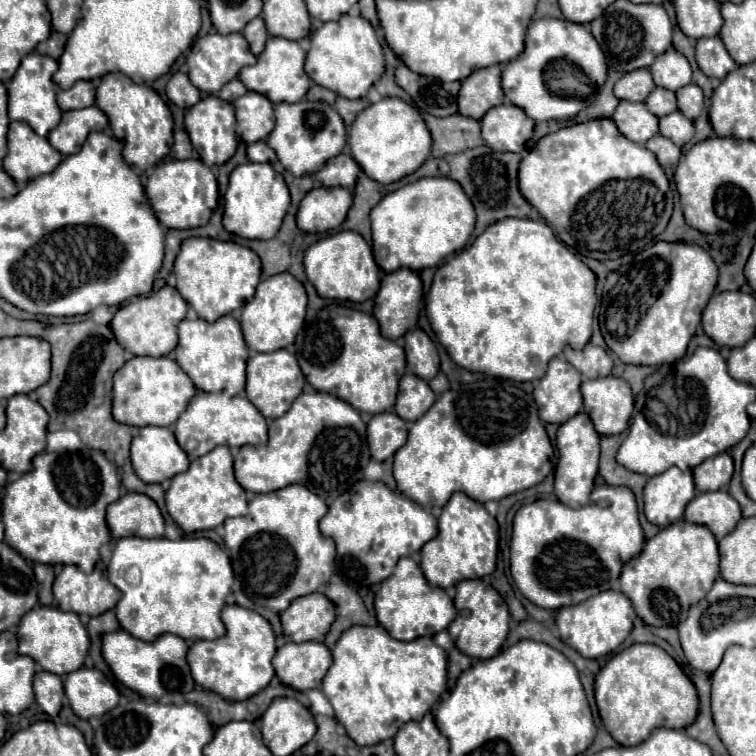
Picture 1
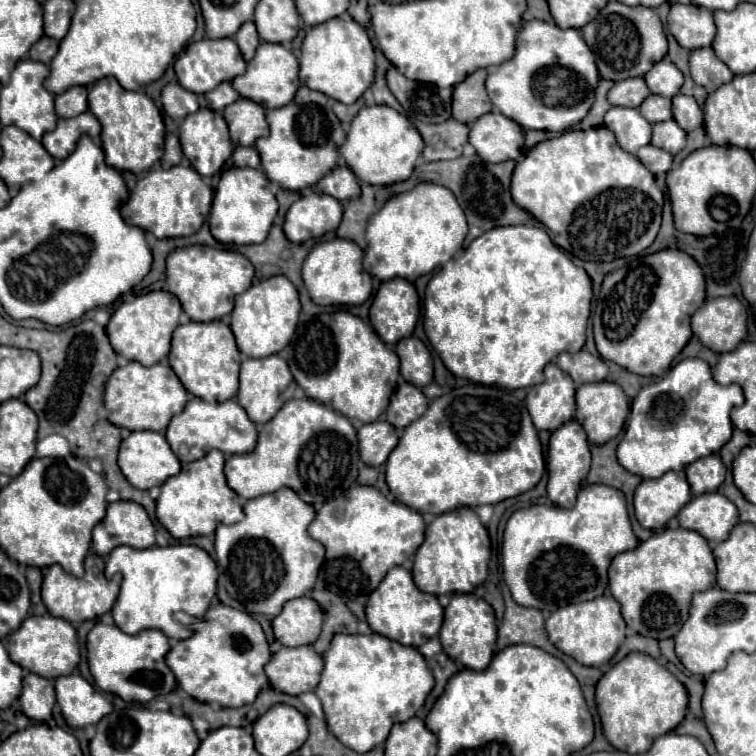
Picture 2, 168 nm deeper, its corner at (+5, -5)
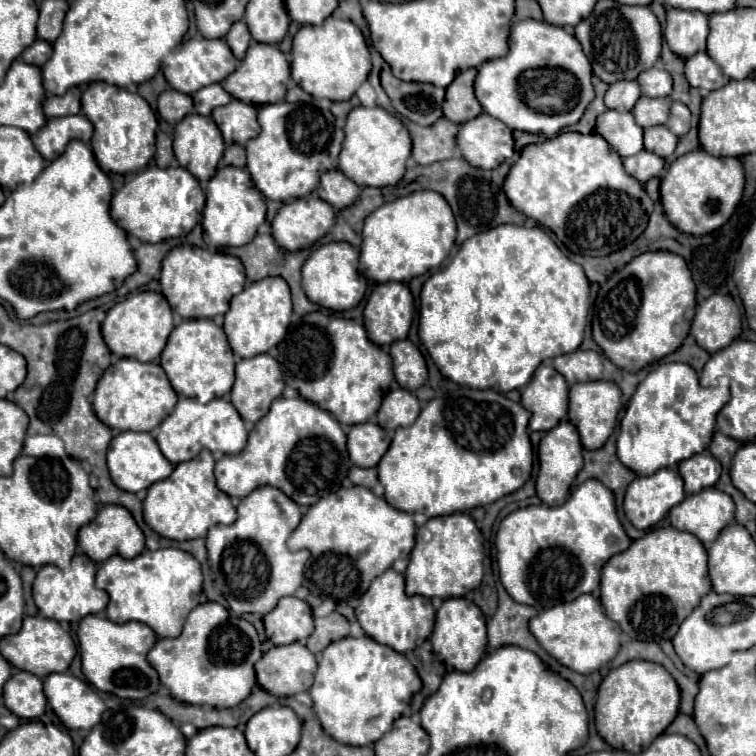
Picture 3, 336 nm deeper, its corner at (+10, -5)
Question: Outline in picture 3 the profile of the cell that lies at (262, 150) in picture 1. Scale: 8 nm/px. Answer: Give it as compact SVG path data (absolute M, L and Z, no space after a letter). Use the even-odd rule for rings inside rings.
M238 144L228 146L228 148L226 148L226 152L224 152L222 162L224 162L224 164L228 164L228 166L244 168L244 166L246 166L246 150L244 150L244 146L238 146Z

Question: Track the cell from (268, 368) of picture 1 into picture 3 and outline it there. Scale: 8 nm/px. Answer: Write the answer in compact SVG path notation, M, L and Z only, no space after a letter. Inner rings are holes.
M258 354L254 358L240 360L236 364L236 382L232 386L230 400L238 410L238 414L242 416L242 420L254 424L268 412L272 400L282 396L282 390L284 390L284 380L282 380L280 364L270 354Z

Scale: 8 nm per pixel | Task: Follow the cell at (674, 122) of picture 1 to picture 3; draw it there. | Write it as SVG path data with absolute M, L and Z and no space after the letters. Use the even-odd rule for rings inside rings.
M652 126L644 130L644 148L662 158L670 156L678 144L678 138L666 126Z

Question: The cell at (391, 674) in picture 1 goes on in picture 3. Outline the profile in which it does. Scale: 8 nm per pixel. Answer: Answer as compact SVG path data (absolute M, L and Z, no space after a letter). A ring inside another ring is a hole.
M370 636L342 638L330 644L318 660L310 696L322 728L340 744L368 746L388 732L412 696L422 688L414 666L406 656L378 644Z

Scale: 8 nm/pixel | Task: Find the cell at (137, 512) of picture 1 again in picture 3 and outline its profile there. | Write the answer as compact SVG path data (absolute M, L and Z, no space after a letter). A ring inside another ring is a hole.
M108 504L108 506L100 508L100 512L96 514L96 518L90 524L86 524L78 530L78 546L84 554L88 554L98 564L108 560L114 554L126 556L130 560L144 550L144 534L126 508L116 506L116 504Z

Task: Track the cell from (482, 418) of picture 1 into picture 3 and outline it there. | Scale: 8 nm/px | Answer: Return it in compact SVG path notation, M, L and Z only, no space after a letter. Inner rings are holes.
M460 388L458 398L430 400L410 428L398 428L384 458L378 462L378 478L386 488L386 502L408 514L422 512L424 516L448 516L468 512L500 500L518 490L532 472L532 444L528 438L530 412L522 404L508 400L496 390Z

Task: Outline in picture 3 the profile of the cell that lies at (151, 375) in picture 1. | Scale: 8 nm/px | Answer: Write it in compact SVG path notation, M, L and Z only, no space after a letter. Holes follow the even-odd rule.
M122 358L110 366L98 380L92 408L96 416L110 428L132 430L132 432L152 432L160 422L174 410L178 396L170 386L166 374L156 362L138 362L134 358Z

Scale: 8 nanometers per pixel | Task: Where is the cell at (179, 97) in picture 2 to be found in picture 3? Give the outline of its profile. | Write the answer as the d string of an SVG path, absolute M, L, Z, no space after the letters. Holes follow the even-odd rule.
M168 88L158 96L158 114L170 124L176 124L178 120L182 120L184 116L188 116L192 112L194 112L192 98L178 90Z

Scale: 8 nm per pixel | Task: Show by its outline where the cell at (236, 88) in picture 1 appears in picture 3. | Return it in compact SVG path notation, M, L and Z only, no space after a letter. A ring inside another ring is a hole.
M220 84L200 88L192 98L194 98L194 110L202 116L208 116L216 106L224 106L232 100L232 96Z

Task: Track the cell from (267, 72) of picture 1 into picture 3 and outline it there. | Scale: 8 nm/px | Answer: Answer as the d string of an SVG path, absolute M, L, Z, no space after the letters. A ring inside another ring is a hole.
M252 42L246 50L246 58L240 62L240 66L222 82L222 88L226 92L246 104L274 104L282 102L286 96L286 88L290 82L290 64L286 56L280 52L278 46L272 44L260 44Z

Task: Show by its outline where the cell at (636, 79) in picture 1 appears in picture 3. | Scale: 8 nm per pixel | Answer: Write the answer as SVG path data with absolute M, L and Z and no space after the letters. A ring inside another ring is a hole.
M620 80L620 82L614 82L614 84L608 88L608 92L606 92L606 96L604 96L604 102L606 102L606 106L612 108L612 110L628 112L628 110L634 108L634 104L638 102L640 94L642 94L642 92L640 92L636 80L632 80L632 82Z

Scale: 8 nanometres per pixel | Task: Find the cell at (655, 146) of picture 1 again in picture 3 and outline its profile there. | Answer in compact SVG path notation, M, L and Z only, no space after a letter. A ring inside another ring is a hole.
M642 150L630 158L624 158L624 168L630 176L634 176L638 182L648 182L654 176L662 176L664 174L664 158Z

